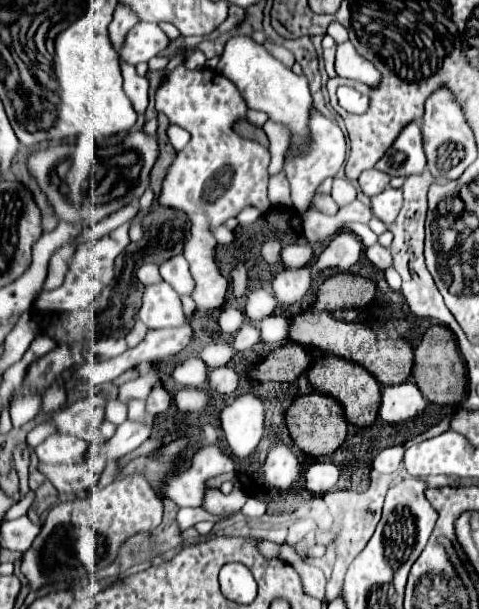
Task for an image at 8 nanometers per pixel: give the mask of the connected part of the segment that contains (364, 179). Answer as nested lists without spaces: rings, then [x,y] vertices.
[[[371,168],[359,176],[359,188],[367,198],[373,198],[389,186],[389,180],[391,180],[389,174],[381,174],[379,170]]]

